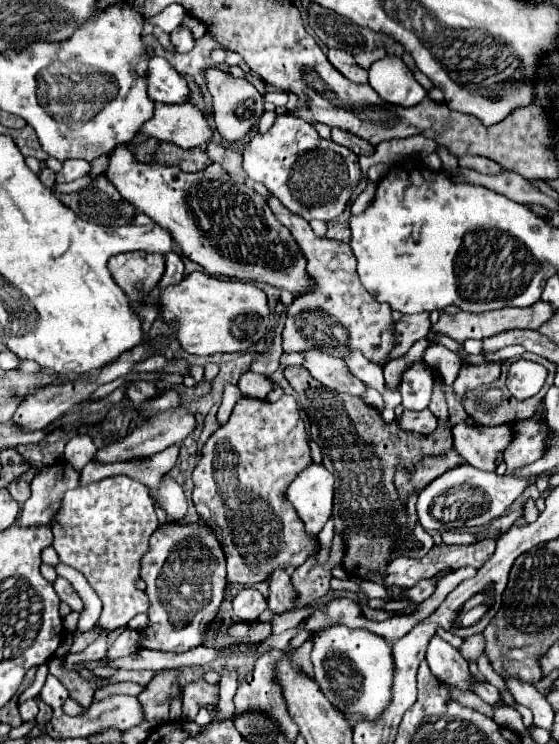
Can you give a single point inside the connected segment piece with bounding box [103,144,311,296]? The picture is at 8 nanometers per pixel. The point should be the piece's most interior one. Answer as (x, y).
(224, 225)

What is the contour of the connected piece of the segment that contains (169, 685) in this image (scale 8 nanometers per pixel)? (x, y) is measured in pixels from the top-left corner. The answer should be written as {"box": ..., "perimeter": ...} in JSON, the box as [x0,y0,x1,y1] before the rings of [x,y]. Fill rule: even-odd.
{"box":[137,670,183,726],"perimeter":[[[165,670],[153,678],[153,682],[137,696],[145,710],[145,720],[159,726],[169,720],[169,706],[173,698],[181,698],[183,688],[177,682],[179,670]]]}

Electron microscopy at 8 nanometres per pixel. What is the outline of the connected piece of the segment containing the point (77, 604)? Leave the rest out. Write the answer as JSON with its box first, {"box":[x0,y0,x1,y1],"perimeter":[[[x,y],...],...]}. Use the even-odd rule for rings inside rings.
{"box":[53,576,83,612],"perimeter":[[[59,576],[59,578],[55,580],[53,588],[55,588],[55,592],[59,594],[59,598],[61,598],[65,604],[71,606],[71,610],[75,610],[75,612],[81,612],[81,610],[83,610],[83,602],[81,602],[81,598],[77,596],[77,592],[73,590],[73,586],[71,586],[65,578]]]}

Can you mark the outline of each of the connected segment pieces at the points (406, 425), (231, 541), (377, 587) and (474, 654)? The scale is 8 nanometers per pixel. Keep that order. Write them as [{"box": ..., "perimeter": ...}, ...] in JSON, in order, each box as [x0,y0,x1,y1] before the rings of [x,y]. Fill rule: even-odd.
[{"box":[397,410,439,434],"perimeter":[[[405,410],[401,414],[401,418],[397,418],[397,422],[401,424],[403,430],[421,432],[421,434],[431,434],[439,426],[439,418],[435,414],[431,414],[431,410],[423,410],[423,412]]]},{"box":[193,394,319,586],"perimeter":[[[283,394],[277,402],[241,396],[229,422],[205,442],[201,460],[193,470],[193,504],[223,544],[229,586],[263,582],[275,568],[297,568],[311,558],[311,552],[319,550],[319,540],[307,536],[303,520],[285,498],[285,488],[309,464],[305,424],[289,394]],[[245,494],[251,500],[243,500]]]},{"box":[359,582,391,600],"perimeter":[[[359,582],[359,590],[367,596],[367,598],[383,598],[383,600],[391,600],[387,590],[381,586],[381,584],[375,584],[375,582]]]},{"box":[459,634,483,662],"perimeter":[[[475,634],[471,638],[467,638],[461,648],[459,648],[459,654],[471,662],[471,660],[477,660],[481,654],[483,654],[483,636],[481,634]]]}]

